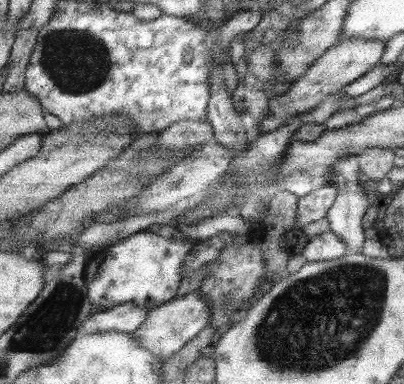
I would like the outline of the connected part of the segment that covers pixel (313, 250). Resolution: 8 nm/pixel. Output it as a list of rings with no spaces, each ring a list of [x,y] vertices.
[[[328,231],[310,238],[302,254],[307,262],[324,262],[337,260],[347,252],[347,245],[333,232]]]

